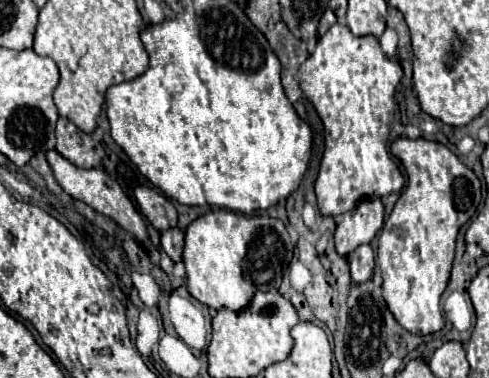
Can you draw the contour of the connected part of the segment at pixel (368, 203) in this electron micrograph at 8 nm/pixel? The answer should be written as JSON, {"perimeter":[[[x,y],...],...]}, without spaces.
{"perimeter":[[[372,197],[360,201],[354,209],[336,217],[336,251],[340,255],[348,255],[354,247],[362,243],[370,243],[376,233],[382,229],[384,221],[384,205],[382,199]]]}

